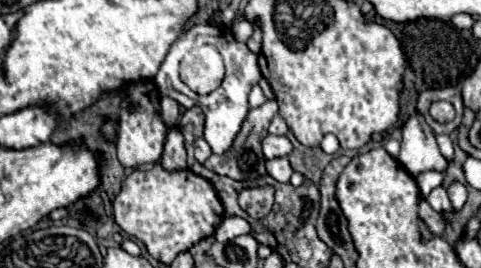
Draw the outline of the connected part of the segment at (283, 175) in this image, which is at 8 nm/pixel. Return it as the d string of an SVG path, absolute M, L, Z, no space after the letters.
M287 157L267 160L266 170L268 170L268 174L270 174L274 180L278 180L278 182L288 182L294 172Z

